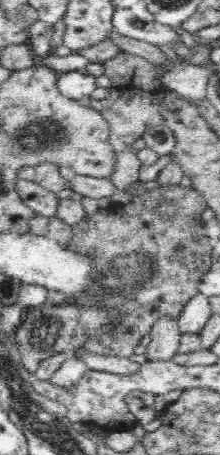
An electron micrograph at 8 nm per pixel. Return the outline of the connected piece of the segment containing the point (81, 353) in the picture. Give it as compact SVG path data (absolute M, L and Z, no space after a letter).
M84 345L77 347L72 356L78 358L89 370L105 371L113 374L136 374L139 363L133 362L129 357L111 356L100 352L89 352Z

